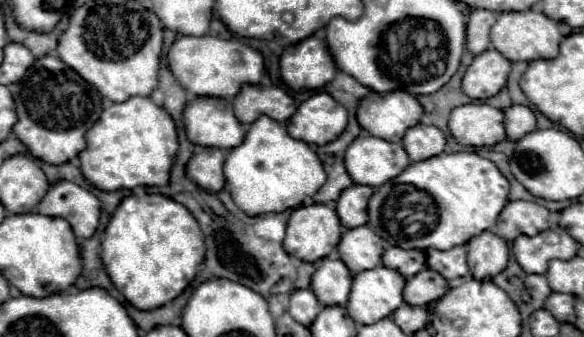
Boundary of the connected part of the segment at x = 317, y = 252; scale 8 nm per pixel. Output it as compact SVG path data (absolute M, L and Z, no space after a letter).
M314 203L293 210L283 248L305 262L325 258L341 240L343 228L333 208Z

